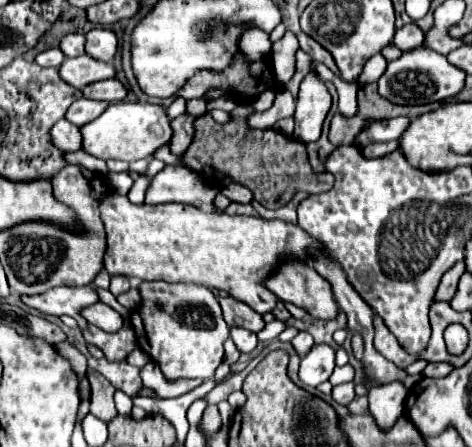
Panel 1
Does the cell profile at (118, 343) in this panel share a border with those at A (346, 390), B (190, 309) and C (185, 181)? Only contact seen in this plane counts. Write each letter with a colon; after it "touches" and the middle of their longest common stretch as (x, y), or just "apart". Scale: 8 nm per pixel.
A: apart
B: touches (134, 331)
C: apart

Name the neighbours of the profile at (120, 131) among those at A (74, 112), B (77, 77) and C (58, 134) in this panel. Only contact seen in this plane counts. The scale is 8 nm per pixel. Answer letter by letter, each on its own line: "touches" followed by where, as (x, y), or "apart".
A: touches (96, 118)
B: apart
C: touches (81, 138)

